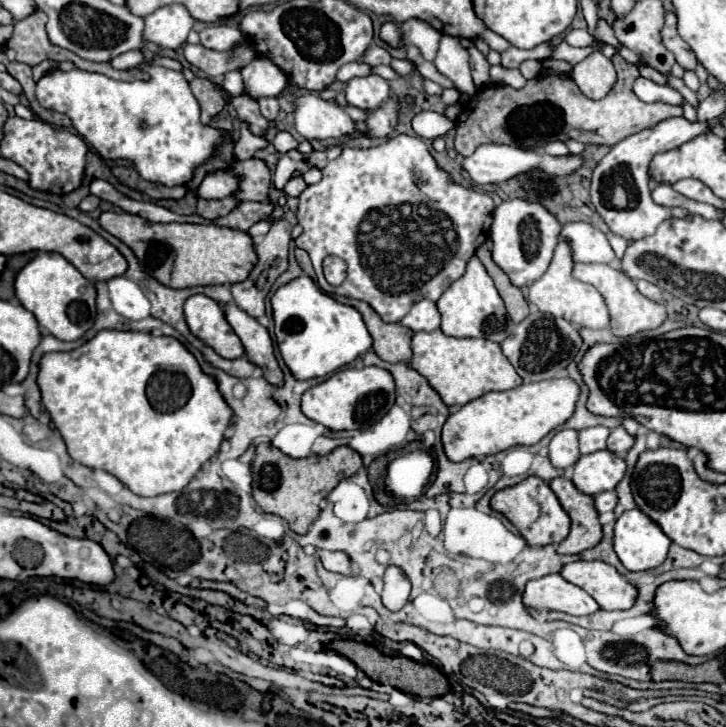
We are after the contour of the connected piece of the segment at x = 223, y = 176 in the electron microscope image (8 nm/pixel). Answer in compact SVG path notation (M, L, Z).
M217 171L203 179L201 187L197 189L197 195L205 199L223 199L233 195L235 191L237 191L235 177L231 177L227 171Z

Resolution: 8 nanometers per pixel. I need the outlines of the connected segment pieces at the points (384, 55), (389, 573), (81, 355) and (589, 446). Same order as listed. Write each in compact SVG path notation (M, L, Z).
M371 45L363 57L365 63L369 65L389 65L393 61L391 53L385 49L385 47L379 47L379 45Z
M395 565L387 567L383 579L385 579L385 587L383 587L383 593L381 593L383 605L389 611L399 611L409 601L411 583L405 577L405 573L399 567L395 567Z
M99 331L91 341L83 343L81 347L69 353L45 353L39 365L37 381L39 381L41 395L43 395L43 407L51 415L55 429L63 435L69 455L81 465L87 465L91 469L103 469L115 475L125 487L129 487L133 493L141 497L155 497L155 495L171 493L171 491L181 491L195 477L201 465L209 461L213 455L217 455L225 439L225 431L233 419L233 411L231 407L227 407L227 401L223 399L223 395L219 395L219 387L215 387L215 379L203 373L197 359L189 353L189 349L181 341L177 341L175 337L165 337L165 335L155 337L151 333L141 333L141 331Z
M601 425L579 431L579 449L581 449L581 453L587 455L587 453L595 453L595 451L605 449L609 433L611 433L611 429L601 427Z

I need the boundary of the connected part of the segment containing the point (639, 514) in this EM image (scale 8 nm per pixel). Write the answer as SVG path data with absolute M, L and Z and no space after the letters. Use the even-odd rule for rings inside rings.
M631 509L617 519L613 545L629 571L647 571L667 559L671 539L641 509Z

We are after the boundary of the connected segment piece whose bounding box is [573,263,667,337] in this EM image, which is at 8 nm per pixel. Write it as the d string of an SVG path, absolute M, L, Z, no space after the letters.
M575 263L573 277L583 283L591 283L605 297L605 303L607 303L609 315L611 315L611 331L617 337L631 337L639 331L657 329L667 319L665 307L661 303L655 303L655 301L639 295L633 279L627 279L627 275L623 275L623 271L617 271L617 269L613 269L609 265L601 265L601 263L593 263L593 265Z

